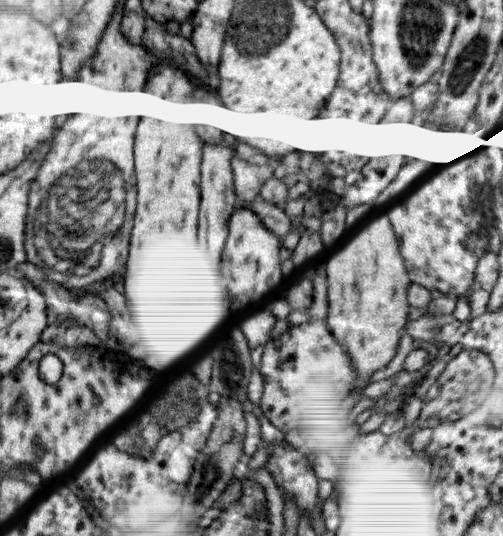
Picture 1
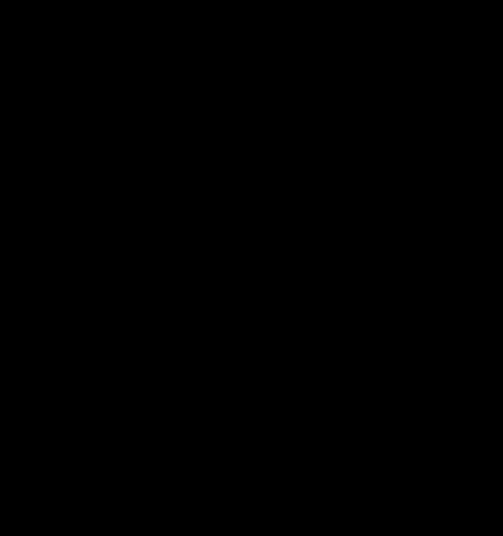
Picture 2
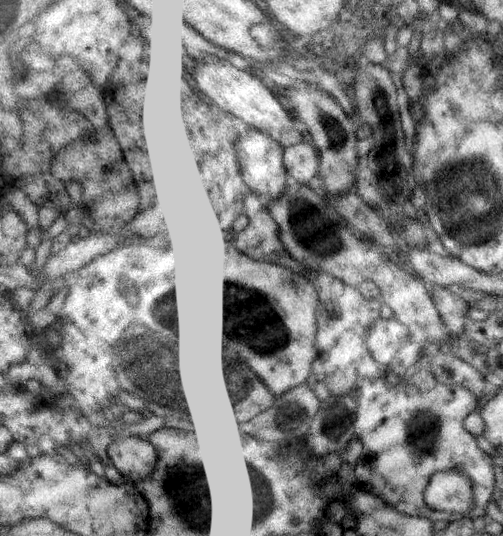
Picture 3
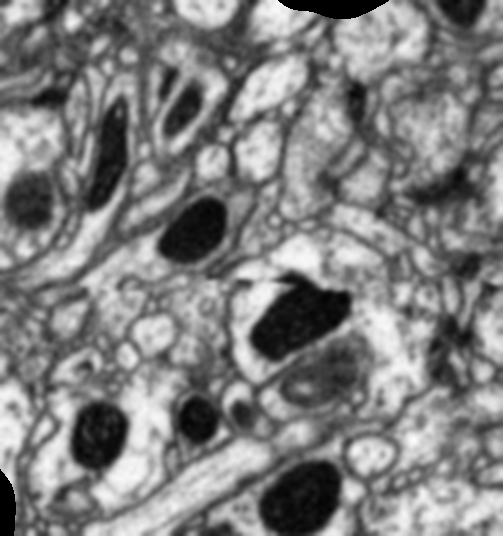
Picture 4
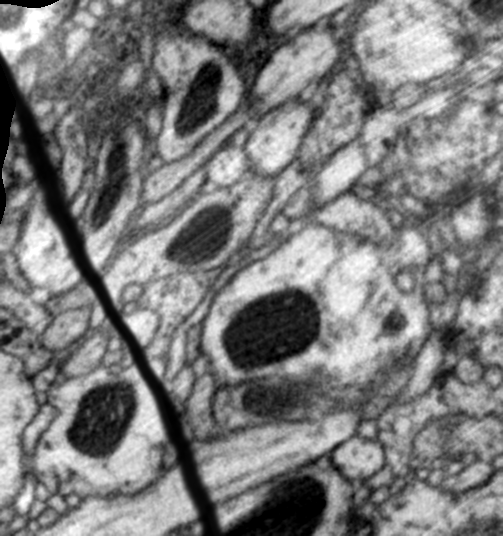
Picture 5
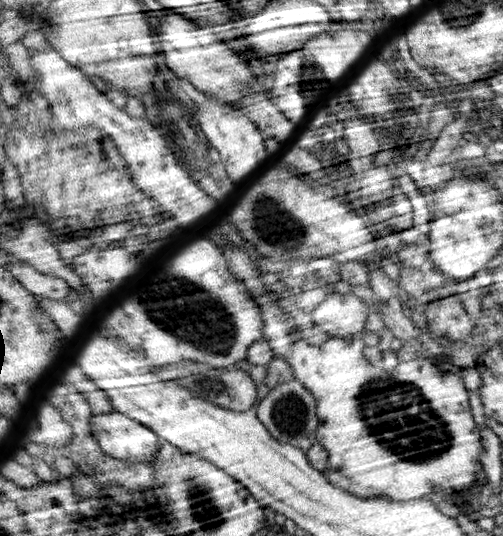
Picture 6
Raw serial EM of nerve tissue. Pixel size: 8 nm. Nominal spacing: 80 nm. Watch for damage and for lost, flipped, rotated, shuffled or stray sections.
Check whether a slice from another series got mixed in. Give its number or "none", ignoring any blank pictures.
1

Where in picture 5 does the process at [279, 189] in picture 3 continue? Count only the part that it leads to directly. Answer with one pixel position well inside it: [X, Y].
[272, 144]

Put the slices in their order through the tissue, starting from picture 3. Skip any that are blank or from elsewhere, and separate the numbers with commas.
3, 4, 5, 6

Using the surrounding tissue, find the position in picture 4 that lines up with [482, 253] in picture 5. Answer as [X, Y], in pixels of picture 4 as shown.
[472, 249]

